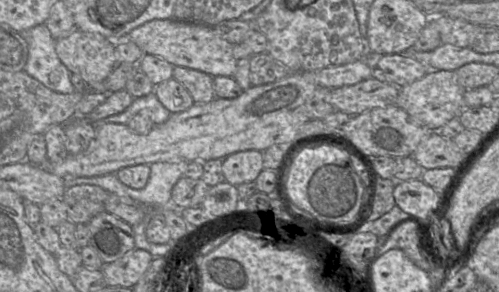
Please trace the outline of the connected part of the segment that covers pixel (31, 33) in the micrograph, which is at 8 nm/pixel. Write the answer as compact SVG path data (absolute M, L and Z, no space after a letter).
M45 22L20 34L28 45L28 58L23 71L53 91L62 94L75 91L72 73L57 56L55 39Z

